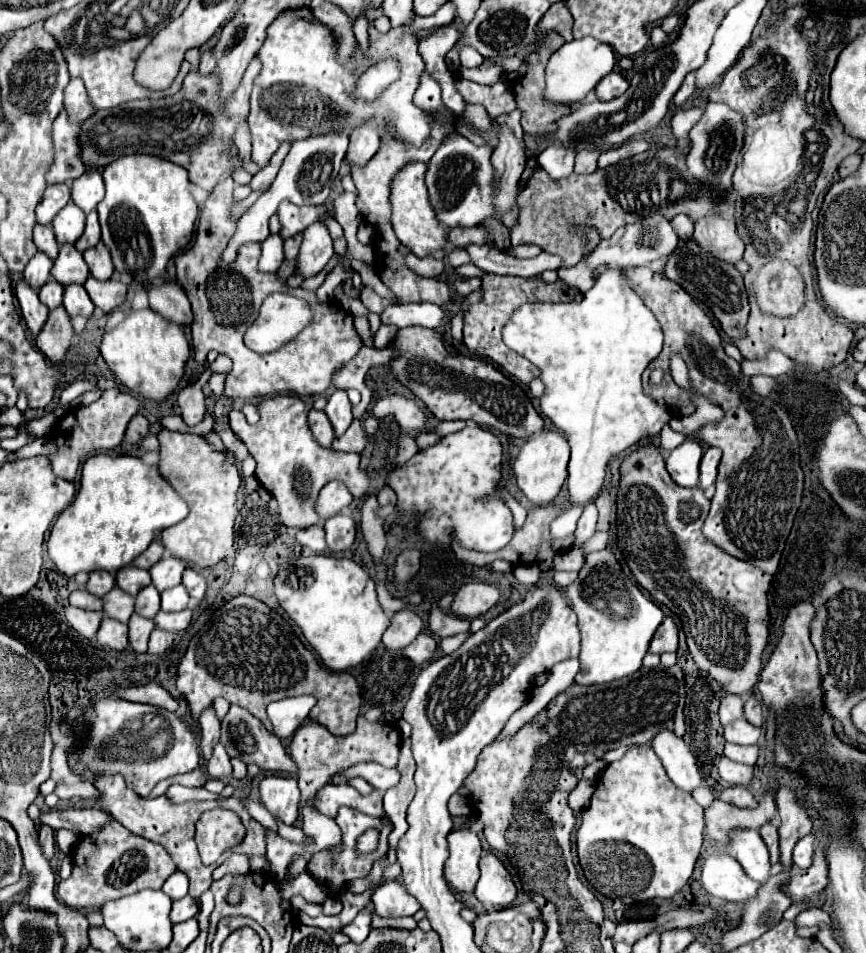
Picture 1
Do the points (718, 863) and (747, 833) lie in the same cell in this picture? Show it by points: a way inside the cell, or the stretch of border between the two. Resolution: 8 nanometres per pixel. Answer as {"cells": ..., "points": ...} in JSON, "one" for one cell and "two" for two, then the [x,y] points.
{"cells":"two","points":[[720,851],[731,858],[736,858],[744,873],[762,885]]}

